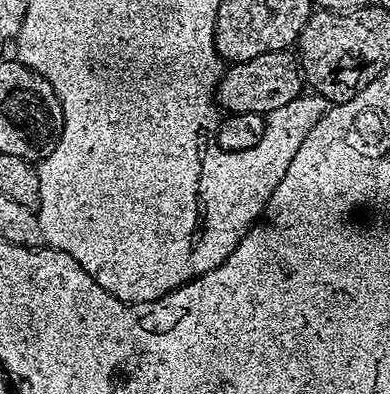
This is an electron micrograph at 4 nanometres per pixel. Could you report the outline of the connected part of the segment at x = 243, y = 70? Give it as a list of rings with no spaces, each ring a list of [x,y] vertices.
[[[292,52],[255,55],[250,61],[230,64],[222,72],[217,85],[217,104],[226,114],[255,112],[266,115],[287,103],[297,100],[303,93],[301,66]]]

